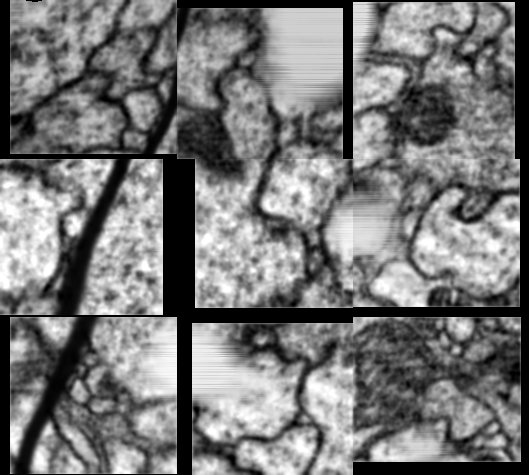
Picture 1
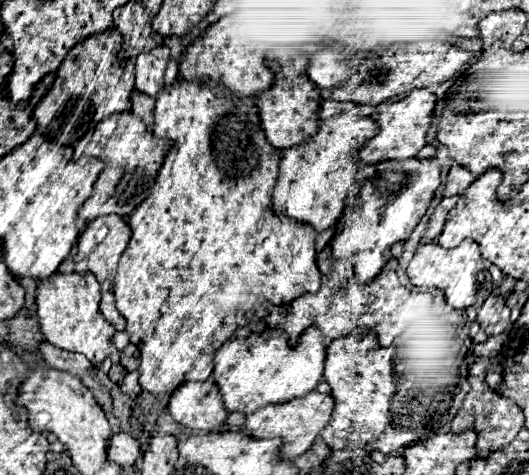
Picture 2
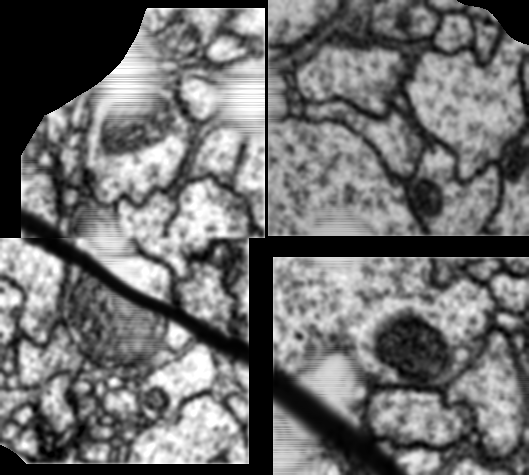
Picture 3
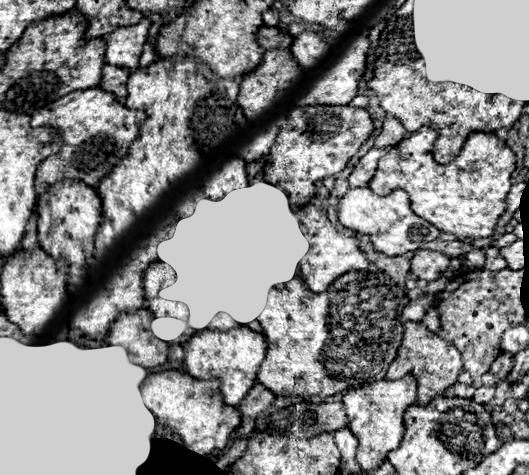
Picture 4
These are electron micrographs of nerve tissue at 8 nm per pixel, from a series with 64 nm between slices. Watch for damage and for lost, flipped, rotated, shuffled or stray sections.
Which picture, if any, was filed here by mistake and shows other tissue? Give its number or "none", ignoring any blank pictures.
none

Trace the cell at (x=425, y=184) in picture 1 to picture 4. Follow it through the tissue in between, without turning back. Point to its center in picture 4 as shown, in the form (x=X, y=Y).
(x=393, y=132)

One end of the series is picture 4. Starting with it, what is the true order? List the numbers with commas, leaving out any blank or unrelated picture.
4, 2, 3, 1

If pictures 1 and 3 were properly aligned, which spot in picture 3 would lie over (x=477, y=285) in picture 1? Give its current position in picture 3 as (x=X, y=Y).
(x=148, y=442)

